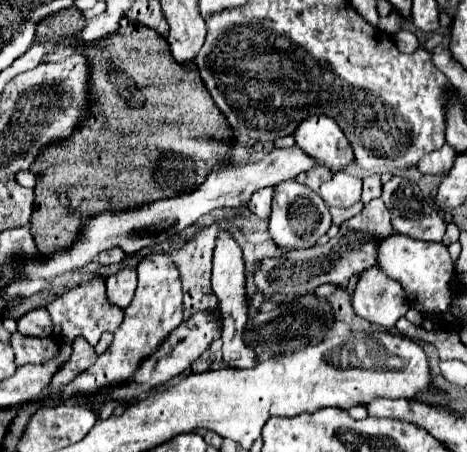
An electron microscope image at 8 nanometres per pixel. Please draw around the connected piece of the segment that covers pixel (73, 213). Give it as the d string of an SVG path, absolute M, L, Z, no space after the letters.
M124 16L118 32L94 40L92 44L78 40L76 48L80 48L90 62L92 102L88 106L88 116L84 116L84 124L76 128L70 140L48 144L30 166L36 174L30 230L36 244L50 244L54 250L66 248L76 238L76 232L88 214L92 216L110 208L116 210L158 198L172 198L178 190L192 188L192 168L194 184L198 186L212 172L214 164L228 164L230 144L234 142L234 132L204 88L198 68L194 64L176 64L166 38L152 28Z

